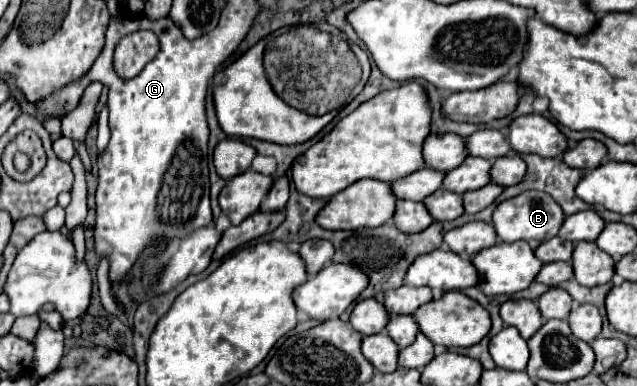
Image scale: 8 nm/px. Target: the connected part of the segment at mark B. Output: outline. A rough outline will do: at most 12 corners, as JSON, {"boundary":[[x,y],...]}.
{"boundary":[[524,191],[496,207],[500,241],[536,249],[564,213],[548,193]]}

